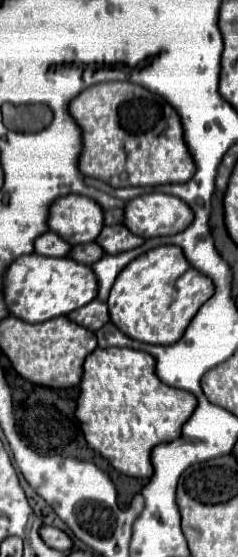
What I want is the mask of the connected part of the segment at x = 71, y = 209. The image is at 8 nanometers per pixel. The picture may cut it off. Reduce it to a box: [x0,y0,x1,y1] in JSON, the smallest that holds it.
[49,195,103,245]

